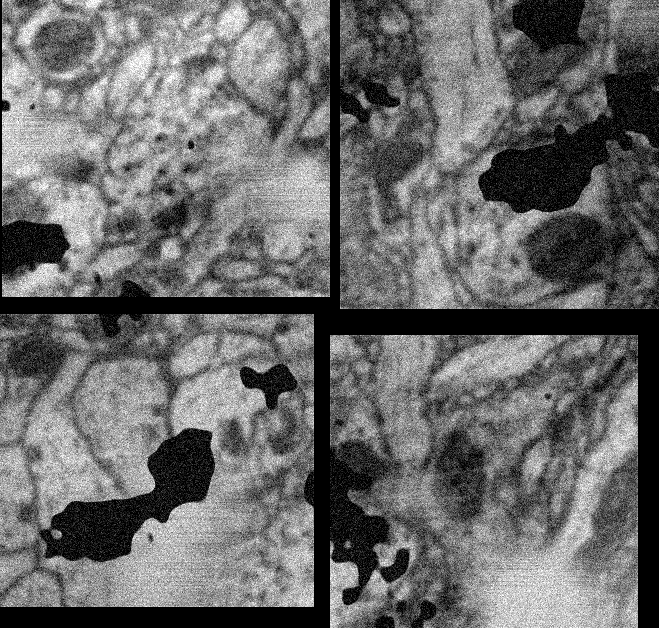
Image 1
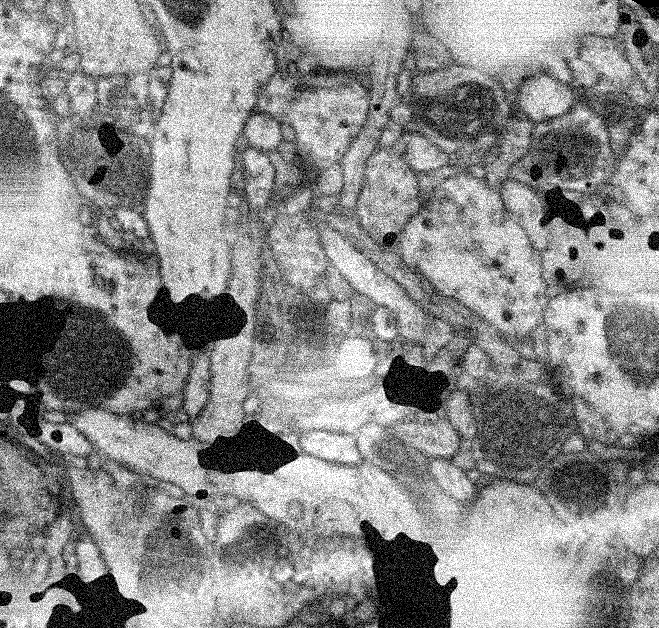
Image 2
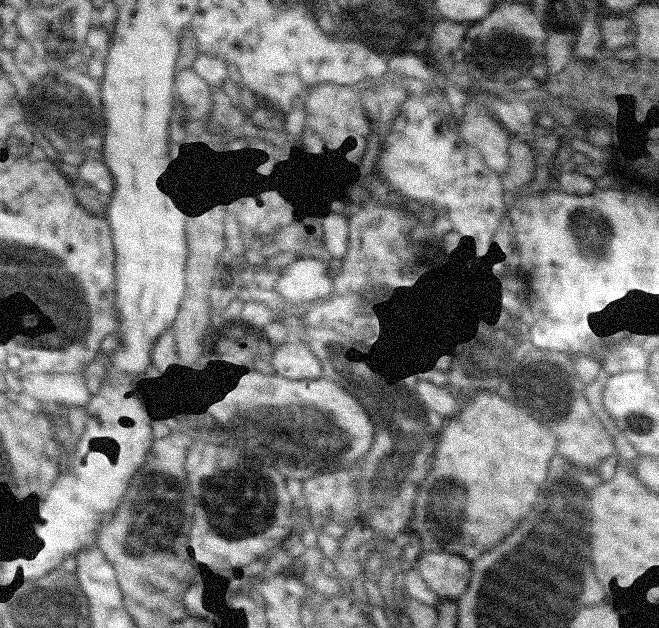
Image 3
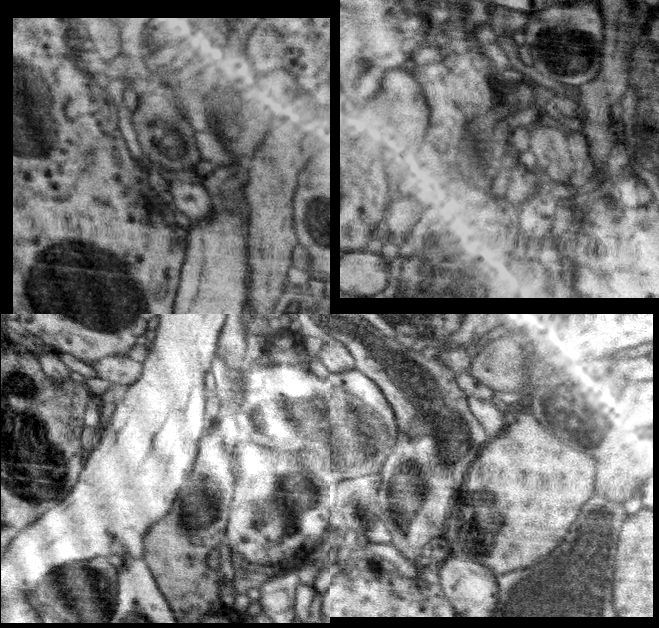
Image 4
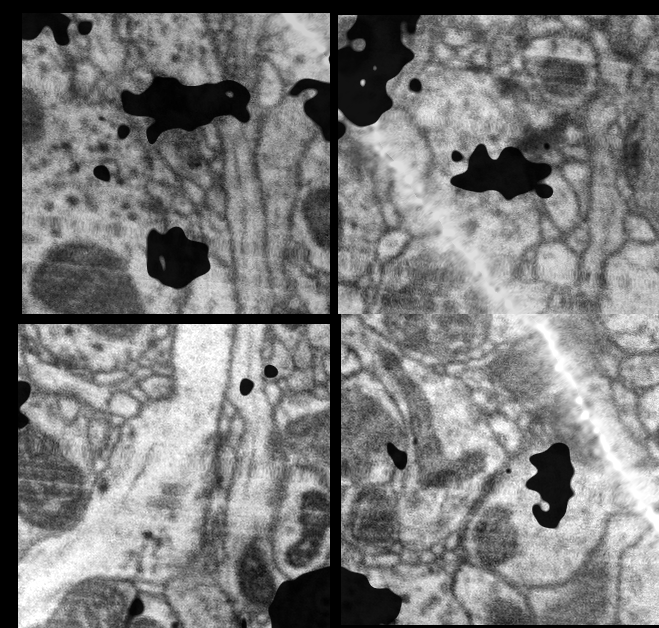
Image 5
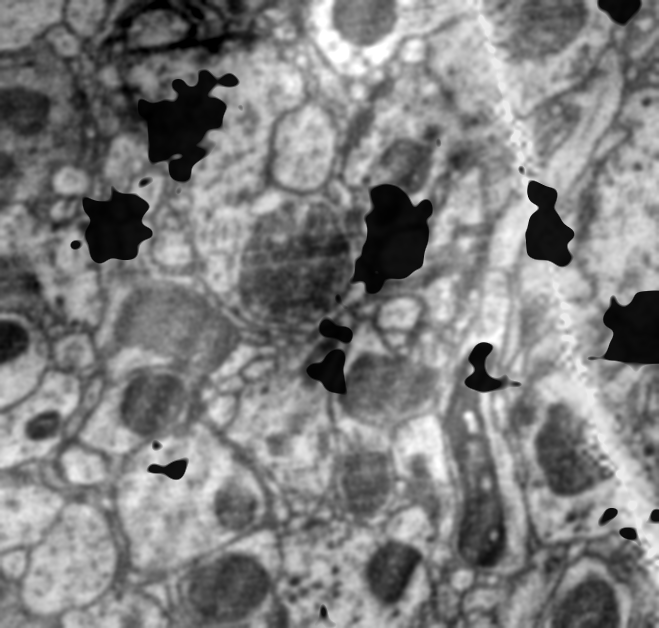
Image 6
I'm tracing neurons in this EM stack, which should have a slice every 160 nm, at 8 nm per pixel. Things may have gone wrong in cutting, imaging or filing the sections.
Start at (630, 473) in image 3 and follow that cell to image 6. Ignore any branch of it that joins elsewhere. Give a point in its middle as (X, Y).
(77, 562)

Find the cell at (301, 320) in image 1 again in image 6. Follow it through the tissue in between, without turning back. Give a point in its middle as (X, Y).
(402, 313)

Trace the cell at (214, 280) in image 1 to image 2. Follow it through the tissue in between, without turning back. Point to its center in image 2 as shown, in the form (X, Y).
(458, 409)

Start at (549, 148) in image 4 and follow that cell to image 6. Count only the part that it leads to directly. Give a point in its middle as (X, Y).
(145, 192)

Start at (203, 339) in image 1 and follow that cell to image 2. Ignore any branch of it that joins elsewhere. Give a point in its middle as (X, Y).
(447, 475)

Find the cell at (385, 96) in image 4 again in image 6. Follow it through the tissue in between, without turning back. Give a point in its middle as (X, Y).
(303, 145)

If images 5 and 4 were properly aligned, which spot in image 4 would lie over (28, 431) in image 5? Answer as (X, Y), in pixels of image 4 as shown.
(15, 415)

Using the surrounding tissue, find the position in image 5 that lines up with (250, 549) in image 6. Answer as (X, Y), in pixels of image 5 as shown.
(481, 583)

